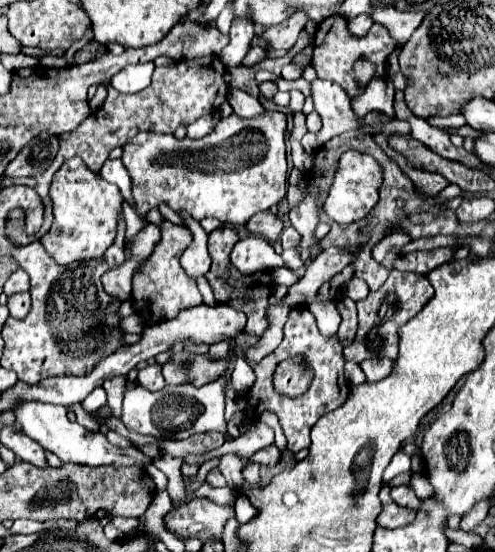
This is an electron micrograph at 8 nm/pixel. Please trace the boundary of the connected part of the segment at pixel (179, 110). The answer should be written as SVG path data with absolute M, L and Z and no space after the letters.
M219 59L209 61L209 65L197 65L195 61L177 61L169 67L157 67L155 73L153 73L151 85L147 89L135 93L135 95L129 95L129 97L115 91L107 83L109 95L107 95L107 101L103 103L103 107L97 113L89 115L75 131L59 135L59 153L53 159L51 167L43 175L31 179L31 183L29 183L29 187L33 187L37 193L41 193L41 197L44 199L44 231L41 231L42 234L39 235L43 235L43 232L44 234L47 233L54 220L53 204L49 195L45 197L45 191L49 191L53 173L67 159L81 157L93 173L99 173L99 169L101 169L103 161L107 159L109 151L115 149L115 147L127 145L127 141L131 141L135 137L135 133L153 131L153 133L169 133L171 135L179 127L191 125L199 117L213 113L215 107L221 105L227 99L227 89L229 87L227 87L223 75L225 75L225 67L221 65Z

